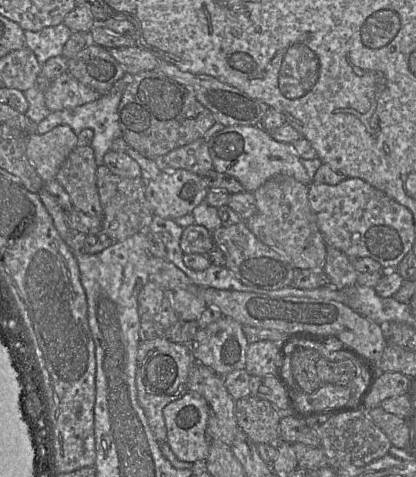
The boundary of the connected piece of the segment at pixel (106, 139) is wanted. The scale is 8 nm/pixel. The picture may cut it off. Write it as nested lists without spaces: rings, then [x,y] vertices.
[[[125,72],[123,77],[113,84],[108,93],[100,94],[101,96],[92,102],[85,103],[72,109],[50,112],[45,118],[36,124],[36,133],[46,133],[61,124],[70,126],[76,135],[78,135],[83,129],[91,129],[93,131],[93,138],[90,146],[94,151],[95,162],[97,166],[104,165],[103,158],[110,150],[112,141],[115,138],[122,137],[122,131],[118,123],[117,108],[124,88],[132,80],[132,75],[133,74]]]

